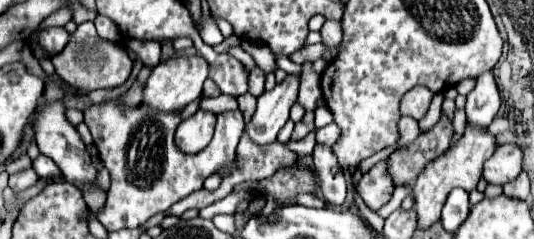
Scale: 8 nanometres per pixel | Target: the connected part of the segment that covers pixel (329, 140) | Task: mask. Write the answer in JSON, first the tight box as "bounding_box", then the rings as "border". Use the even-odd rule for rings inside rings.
{"bounding_box":[316,124,340,146],"border":[[[328,124],[320,130],[316,130],[316,142],[324,146],[334,146],[336,140],[340,138],[340,128],[336,124]]]}

